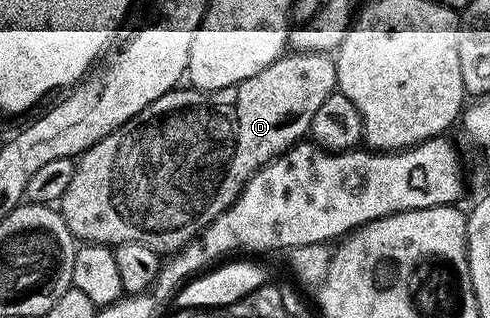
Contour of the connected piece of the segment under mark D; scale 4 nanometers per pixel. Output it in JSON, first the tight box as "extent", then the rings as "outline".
{"extent":[57,50,336,256],"outline":[[[314,50],[313,52],[287,52],[269,68],[261,68],[257,76],[249,76],[249,80],[241,80],[229,88],[220,90],[196,90],[194,88],[176,88],[169,91],[161,100],[153,100],[149,108],[137,112],[125,124],[121,124],[109,136],[105,136],[97,144],[93,144],[78,155],[73,180],[69,180],[69,188],[65,188],[63,197],[57,203],[57,209],[62,214],[65,224],[69,224],[69,232],[80,243],[96,242],[102,246],[116,247],[126,242],[145,244],[153,248],[161,256],[170,256],[192,242],[221,212],[225,212],[235,202],[247,183],[259,167],[266,162],[272,162],[279,154],[283,154],[290,146],[304,141],[308,137],[313,116],[317,116],[317,108],[325,104],[329,95],[336,93],[335,60],[330,53]]]}

